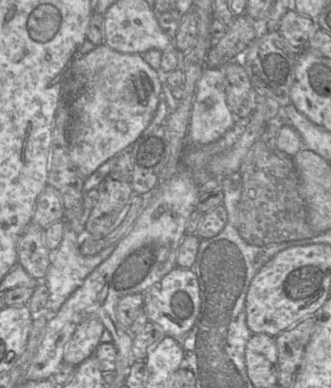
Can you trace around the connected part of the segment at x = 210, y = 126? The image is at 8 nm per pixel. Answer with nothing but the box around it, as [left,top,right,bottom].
[188,66,236,146]

